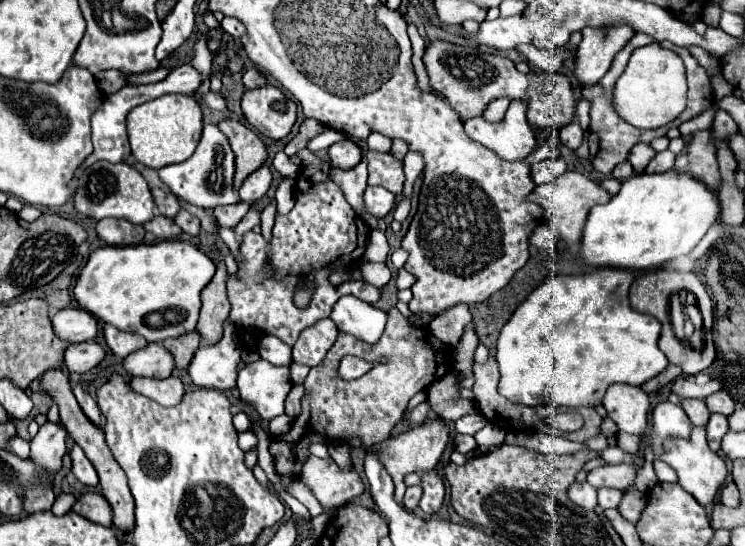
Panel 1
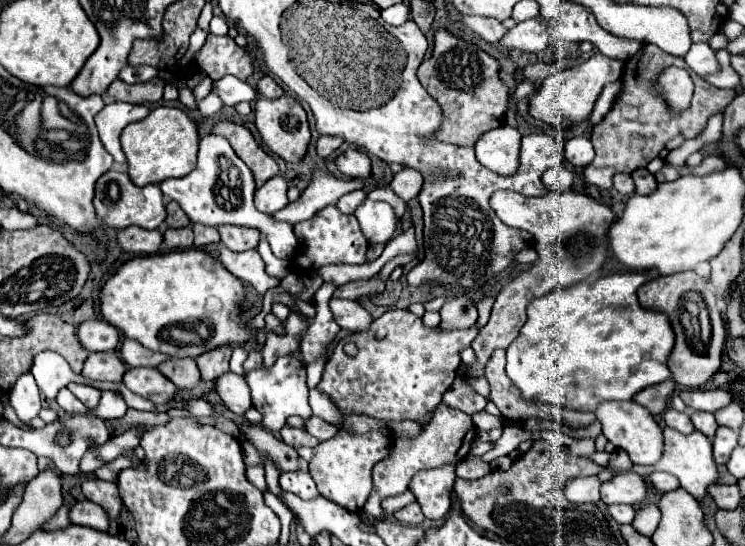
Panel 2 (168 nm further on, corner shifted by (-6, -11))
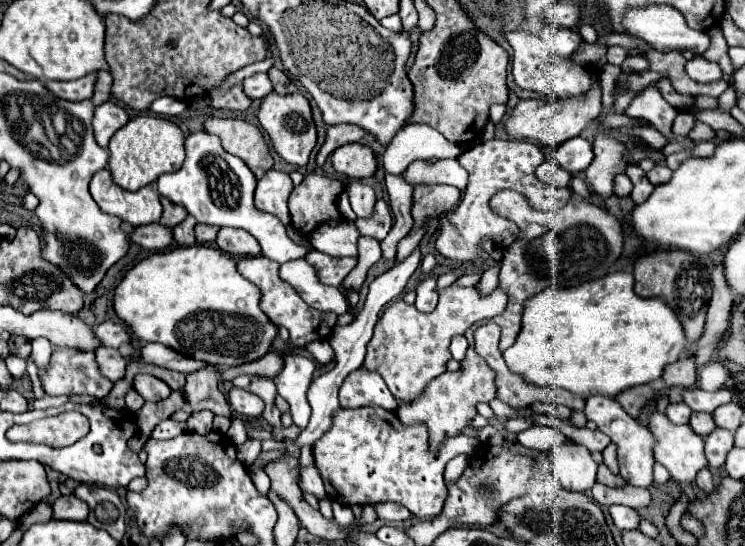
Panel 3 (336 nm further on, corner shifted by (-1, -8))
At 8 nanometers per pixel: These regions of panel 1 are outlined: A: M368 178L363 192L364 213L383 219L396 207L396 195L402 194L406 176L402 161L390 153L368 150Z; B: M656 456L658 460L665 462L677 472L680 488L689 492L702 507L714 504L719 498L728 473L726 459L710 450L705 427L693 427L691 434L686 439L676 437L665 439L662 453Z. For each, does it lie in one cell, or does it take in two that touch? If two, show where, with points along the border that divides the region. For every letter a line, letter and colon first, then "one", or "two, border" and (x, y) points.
A: two, border (368, 186), (379, 185), (396, 194)
B: one

